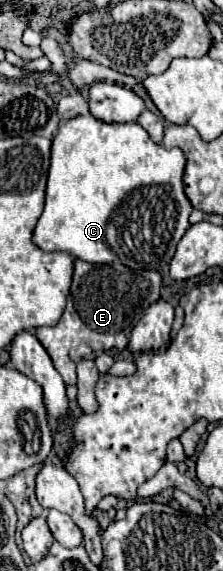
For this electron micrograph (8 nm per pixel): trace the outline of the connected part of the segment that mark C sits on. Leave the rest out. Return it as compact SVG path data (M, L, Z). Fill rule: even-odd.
M90 113L64 121L58 129L58 135L52 141L52 159L50 159L48 187L46 187L46 207L44 207L44 213L40 215L38 225L34 229L34 243L44 251L68 251L72 257L80 257L80 259L90 261L90 263L120 261L122 265L126 265L130 269L160 271L162 267L166 267L170 263L170 259L174 257L178 241L184 237L186 229L190 227L188 217L192 213L192 203L188 201L188 197L184 193L184 181L182 181L184 165L186 165L186 157L184 157L182 149L164 149L162 145L154 143L150 139L148 131L142 125L138 125L136 121L132 121L132 123L106 123L106 121L100 121L100 119L92 117Z

